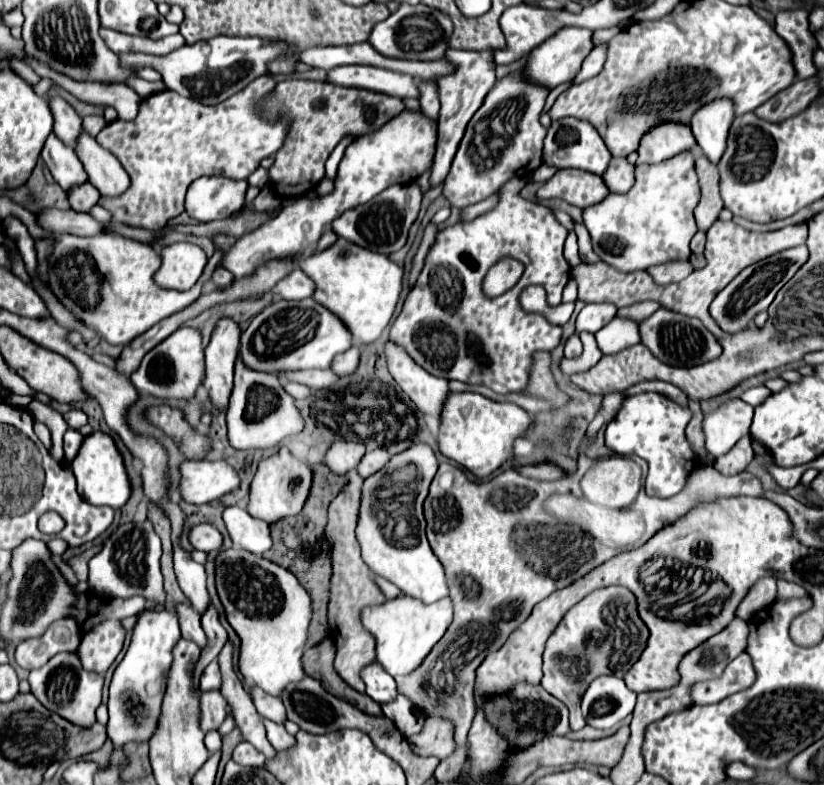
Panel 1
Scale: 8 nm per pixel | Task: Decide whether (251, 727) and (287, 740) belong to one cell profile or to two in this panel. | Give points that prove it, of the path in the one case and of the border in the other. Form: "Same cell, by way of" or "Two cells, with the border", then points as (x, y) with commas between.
Two cells, with the border (263, 719), (262, 722), (264, 723), (266, 729), (267, 739), (269, 740), (269, 743), (271, 743), (271, 745), (278, 752)

